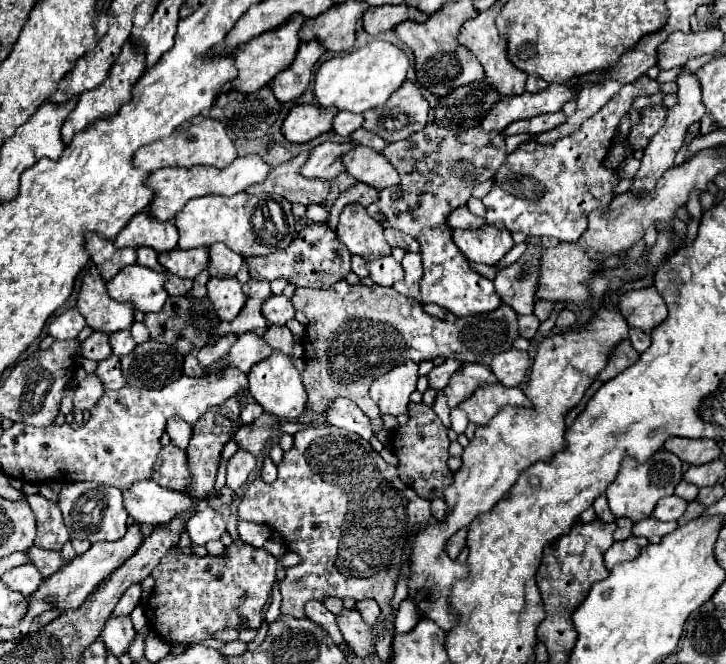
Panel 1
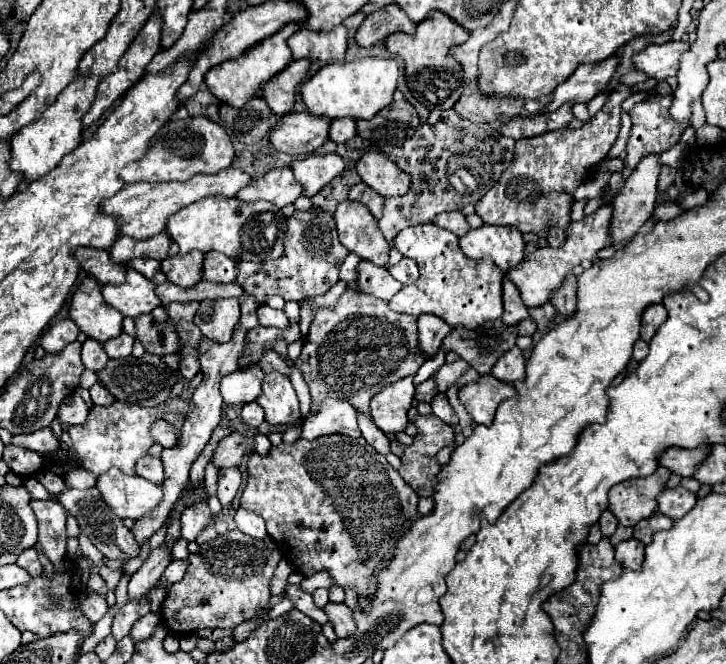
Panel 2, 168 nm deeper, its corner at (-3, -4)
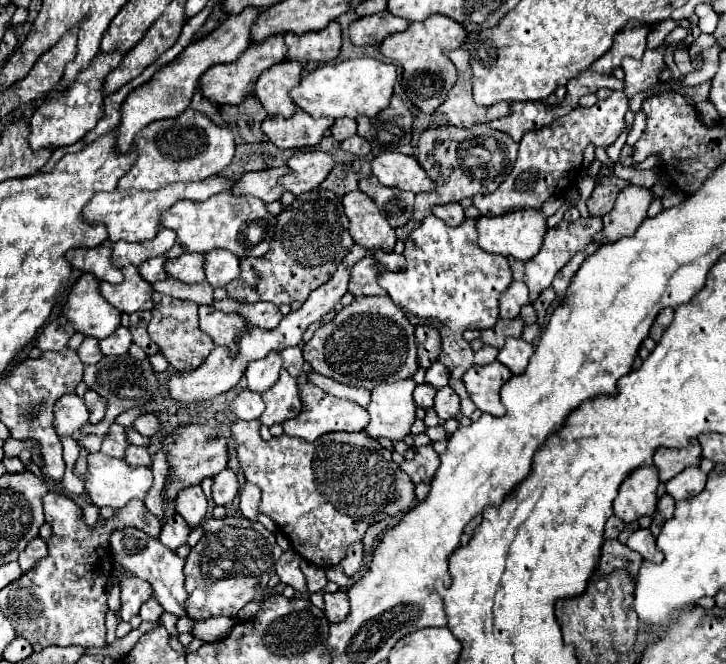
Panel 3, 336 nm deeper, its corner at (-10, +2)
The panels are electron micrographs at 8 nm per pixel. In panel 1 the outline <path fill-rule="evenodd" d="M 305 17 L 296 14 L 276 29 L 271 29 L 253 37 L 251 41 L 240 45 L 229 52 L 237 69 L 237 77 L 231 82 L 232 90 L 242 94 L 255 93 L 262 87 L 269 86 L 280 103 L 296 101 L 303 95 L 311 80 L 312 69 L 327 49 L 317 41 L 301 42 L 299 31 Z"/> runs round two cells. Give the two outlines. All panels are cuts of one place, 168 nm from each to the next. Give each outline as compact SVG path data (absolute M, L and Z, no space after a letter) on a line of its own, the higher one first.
M296 14L296 16L287 19L280 27L261 33L258 37L253 37L251 41L247 41L229 52L228 55L231 56L237 69L237 77L231 82L232 90L242 94L255 93L262 87L269 86L269 83L274 80L278 73L290 67L298 53L301 42L299 31L304 24L304 20L304 16Z
M317 41L300 42L298 53L290 67L278 73L274 80L269 83L272 93L280 103L296 101L303 95L311 80L313 80L312 69L320 56L327 51Z

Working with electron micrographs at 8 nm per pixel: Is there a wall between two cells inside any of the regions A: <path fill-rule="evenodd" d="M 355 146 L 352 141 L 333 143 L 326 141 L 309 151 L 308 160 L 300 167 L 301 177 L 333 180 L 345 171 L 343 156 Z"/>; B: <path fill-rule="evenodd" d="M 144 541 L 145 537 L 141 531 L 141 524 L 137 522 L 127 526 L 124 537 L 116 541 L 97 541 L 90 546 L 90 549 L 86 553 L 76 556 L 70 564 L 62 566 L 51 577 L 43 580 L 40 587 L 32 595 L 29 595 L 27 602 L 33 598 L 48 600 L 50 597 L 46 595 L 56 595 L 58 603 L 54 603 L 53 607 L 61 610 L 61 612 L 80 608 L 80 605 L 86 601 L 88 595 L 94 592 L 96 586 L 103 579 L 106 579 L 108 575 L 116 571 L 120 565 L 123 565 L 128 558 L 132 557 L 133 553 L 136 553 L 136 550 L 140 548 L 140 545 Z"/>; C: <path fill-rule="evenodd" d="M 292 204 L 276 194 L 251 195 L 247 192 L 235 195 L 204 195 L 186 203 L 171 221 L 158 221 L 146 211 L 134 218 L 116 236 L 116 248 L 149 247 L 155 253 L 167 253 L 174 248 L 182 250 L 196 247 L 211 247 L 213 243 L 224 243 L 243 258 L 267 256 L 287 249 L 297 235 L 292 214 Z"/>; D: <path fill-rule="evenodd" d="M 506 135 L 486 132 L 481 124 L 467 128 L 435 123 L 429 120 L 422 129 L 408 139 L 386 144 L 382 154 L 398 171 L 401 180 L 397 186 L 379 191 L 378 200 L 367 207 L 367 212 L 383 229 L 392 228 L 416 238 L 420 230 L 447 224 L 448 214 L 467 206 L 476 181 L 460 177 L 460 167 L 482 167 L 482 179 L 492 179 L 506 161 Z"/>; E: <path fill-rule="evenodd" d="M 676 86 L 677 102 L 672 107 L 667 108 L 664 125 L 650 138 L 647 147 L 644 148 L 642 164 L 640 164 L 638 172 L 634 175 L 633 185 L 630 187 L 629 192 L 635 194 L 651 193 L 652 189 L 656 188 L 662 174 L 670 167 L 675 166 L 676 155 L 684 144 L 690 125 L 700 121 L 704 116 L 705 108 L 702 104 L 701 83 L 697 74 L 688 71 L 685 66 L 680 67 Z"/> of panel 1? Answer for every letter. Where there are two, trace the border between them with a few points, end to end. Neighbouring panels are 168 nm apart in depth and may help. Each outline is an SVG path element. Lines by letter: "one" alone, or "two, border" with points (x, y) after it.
A: one
B: one
C: two, border (173, 220), (178, 236), (177, 247)
D: one
E: one

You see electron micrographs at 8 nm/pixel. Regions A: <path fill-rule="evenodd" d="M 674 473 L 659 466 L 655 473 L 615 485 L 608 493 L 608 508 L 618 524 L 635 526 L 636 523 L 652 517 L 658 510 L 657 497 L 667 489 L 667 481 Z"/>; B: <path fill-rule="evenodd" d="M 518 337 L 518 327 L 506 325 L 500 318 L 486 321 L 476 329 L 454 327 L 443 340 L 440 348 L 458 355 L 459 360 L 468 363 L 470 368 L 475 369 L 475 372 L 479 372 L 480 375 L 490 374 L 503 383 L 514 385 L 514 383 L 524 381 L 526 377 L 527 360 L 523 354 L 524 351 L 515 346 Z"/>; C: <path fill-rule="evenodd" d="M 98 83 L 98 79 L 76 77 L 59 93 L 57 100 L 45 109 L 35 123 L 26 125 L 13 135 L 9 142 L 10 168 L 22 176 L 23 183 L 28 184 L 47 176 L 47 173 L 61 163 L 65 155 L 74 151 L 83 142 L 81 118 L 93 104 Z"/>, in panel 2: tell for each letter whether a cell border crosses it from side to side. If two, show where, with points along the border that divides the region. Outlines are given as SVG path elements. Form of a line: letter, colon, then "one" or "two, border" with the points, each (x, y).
A: one
B: two, border (515, 347), (509, 348), (492, 365), (490, 374)
C: one

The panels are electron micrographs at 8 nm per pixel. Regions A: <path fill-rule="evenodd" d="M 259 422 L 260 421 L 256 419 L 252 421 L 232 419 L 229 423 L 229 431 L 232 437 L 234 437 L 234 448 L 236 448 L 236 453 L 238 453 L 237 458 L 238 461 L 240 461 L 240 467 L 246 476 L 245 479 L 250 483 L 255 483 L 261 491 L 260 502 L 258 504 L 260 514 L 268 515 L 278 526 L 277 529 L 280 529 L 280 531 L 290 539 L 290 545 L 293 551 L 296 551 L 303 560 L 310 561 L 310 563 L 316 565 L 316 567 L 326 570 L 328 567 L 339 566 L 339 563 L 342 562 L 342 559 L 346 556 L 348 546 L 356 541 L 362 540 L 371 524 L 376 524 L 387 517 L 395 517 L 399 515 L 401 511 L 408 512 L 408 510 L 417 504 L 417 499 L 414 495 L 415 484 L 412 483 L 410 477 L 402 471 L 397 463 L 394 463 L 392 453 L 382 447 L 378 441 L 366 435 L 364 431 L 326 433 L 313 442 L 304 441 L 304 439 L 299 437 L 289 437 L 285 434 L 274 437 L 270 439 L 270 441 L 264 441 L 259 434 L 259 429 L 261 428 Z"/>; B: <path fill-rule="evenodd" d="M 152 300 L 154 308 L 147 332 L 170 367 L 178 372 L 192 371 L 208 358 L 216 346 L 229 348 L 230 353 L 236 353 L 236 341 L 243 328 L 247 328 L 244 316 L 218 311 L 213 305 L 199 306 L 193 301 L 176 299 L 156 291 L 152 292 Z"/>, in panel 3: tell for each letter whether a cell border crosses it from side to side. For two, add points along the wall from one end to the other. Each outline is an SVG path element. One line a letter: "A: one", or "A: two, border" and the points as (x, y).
A: one
B: two, border (200, 306), (198, 308), (198, 326), (216, 345)

